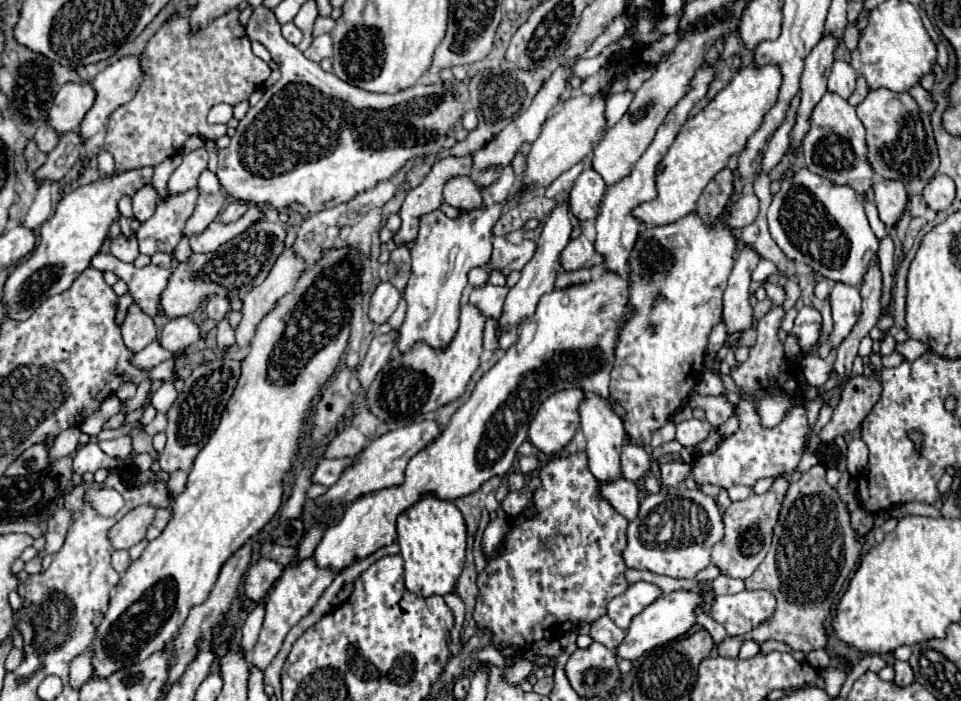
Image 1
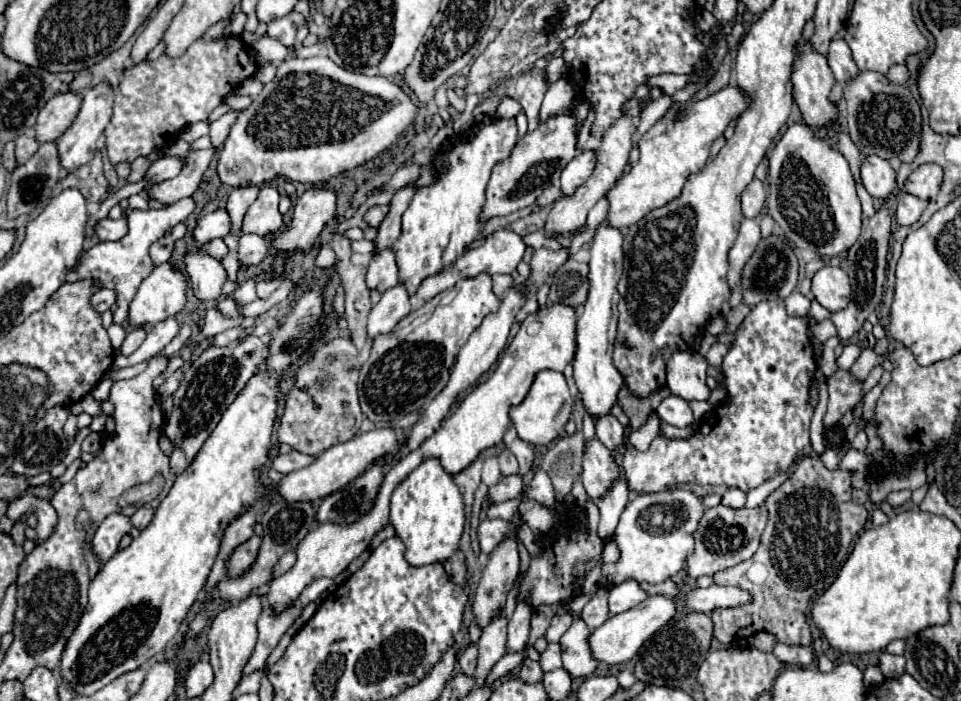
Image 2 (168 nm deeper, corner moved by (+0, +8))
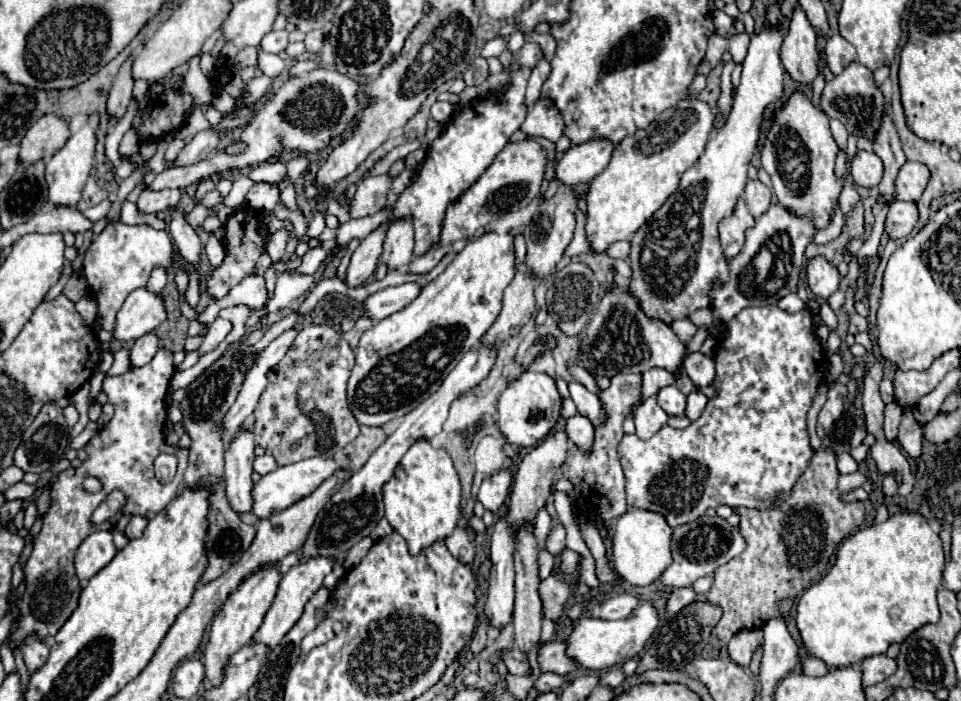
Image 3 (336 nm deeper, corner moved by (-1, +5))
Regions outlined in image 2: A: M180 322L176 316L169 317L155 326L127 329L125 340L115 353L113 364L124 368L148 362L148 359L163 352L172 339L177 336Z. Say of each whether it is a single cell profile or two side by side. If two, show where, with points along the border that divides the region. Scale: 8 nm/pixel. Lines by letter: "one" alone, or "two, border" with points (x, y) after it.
A: two, border (147, 329), (146, 335), (132, 353), (128, 355), (117, 353)

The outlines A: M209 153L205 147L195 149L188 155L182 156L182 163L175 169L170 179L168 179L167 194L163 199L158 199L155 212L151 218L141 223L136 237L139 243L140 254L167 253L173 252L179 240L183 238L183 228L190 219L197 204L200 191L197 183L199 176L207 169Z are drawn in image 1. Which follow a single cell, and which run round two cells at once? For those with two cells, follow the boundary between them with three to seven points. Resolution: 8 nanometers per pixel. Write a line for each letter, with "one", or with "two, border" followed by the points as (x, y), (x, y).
A: two, border (196, 186), (181, 193), (167, 193)

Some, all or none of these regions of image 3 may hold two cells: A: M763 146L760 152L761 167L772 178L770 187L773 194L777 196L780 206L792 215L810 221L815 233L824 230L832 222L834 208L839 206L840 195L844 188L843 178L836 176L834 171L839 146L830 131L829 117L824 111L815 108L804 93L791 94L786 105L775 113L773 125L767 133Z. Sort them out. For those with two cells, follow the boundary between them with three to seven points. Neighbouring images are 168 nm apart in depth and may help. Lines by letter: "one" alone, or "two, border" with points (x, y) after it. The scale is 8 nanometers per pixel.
A: one

